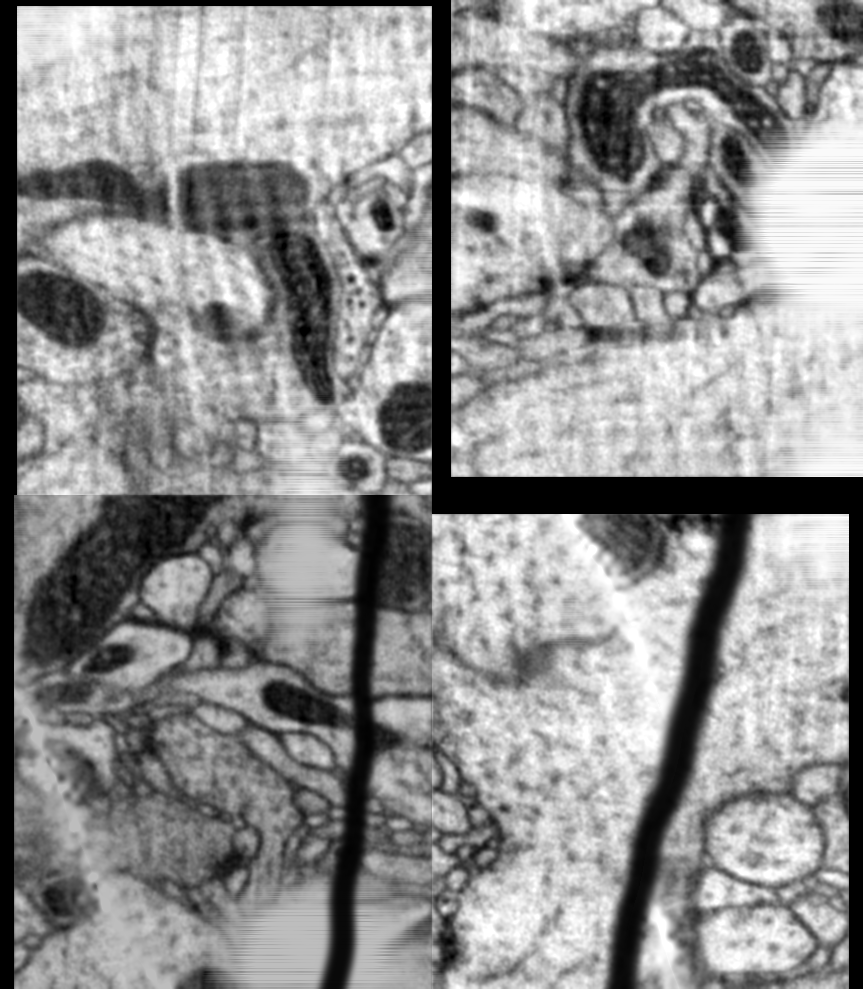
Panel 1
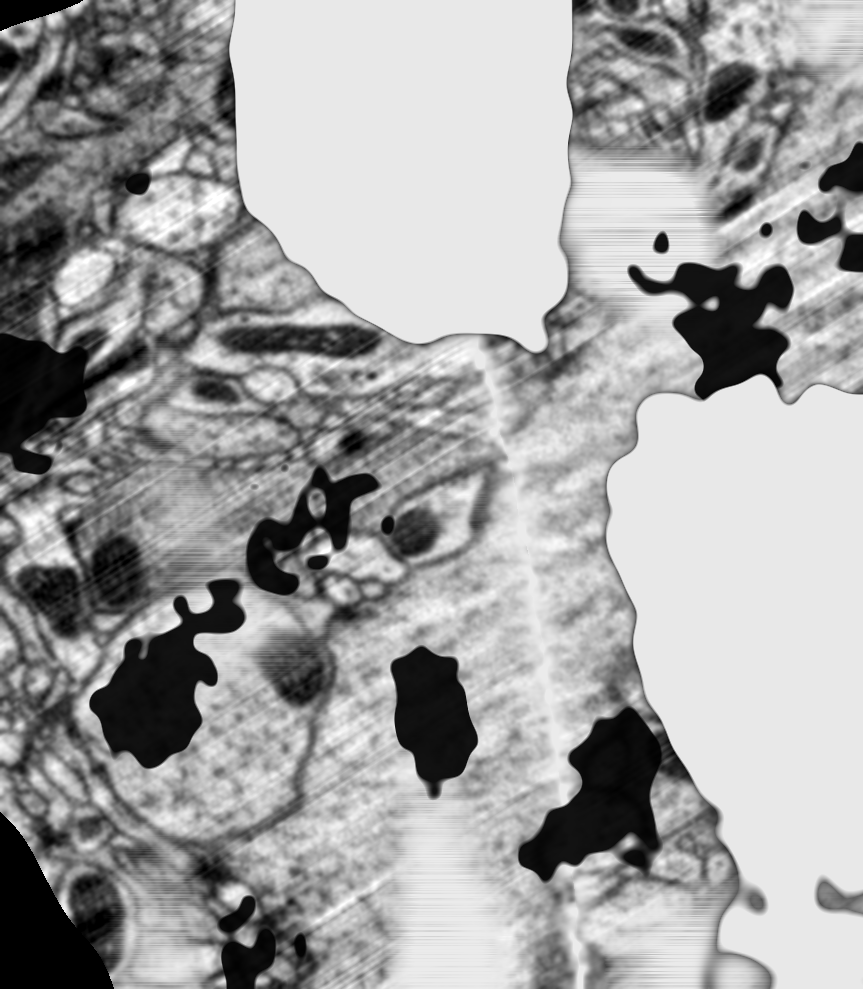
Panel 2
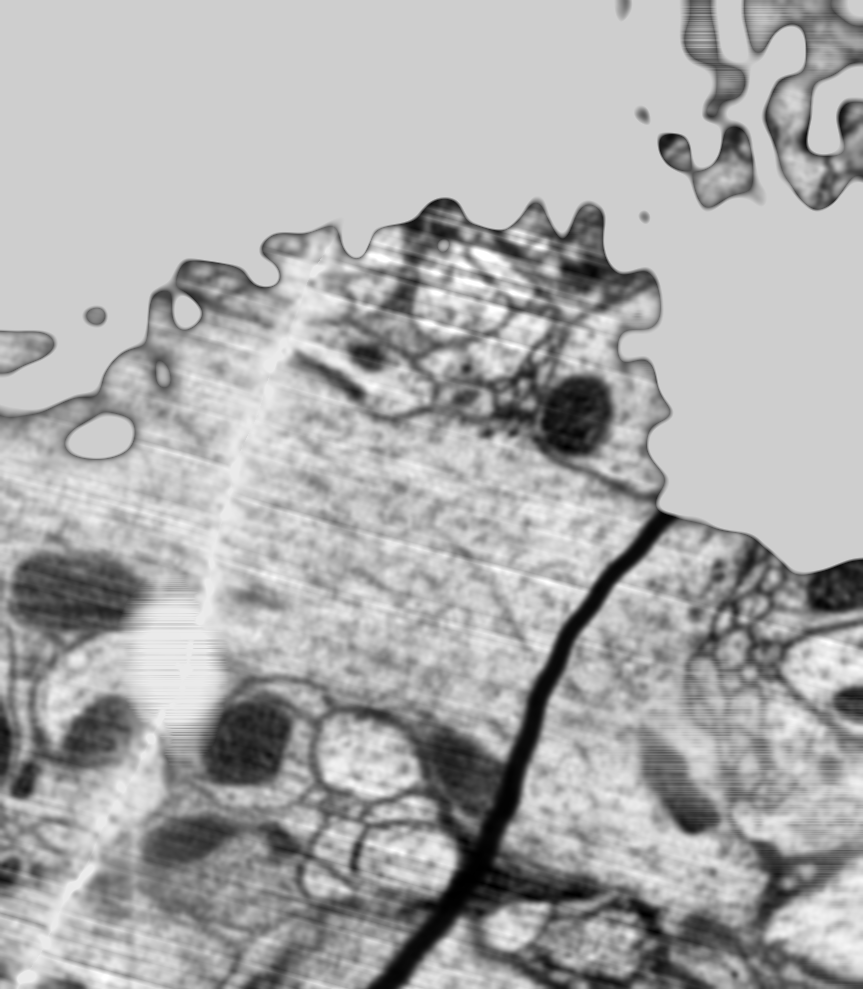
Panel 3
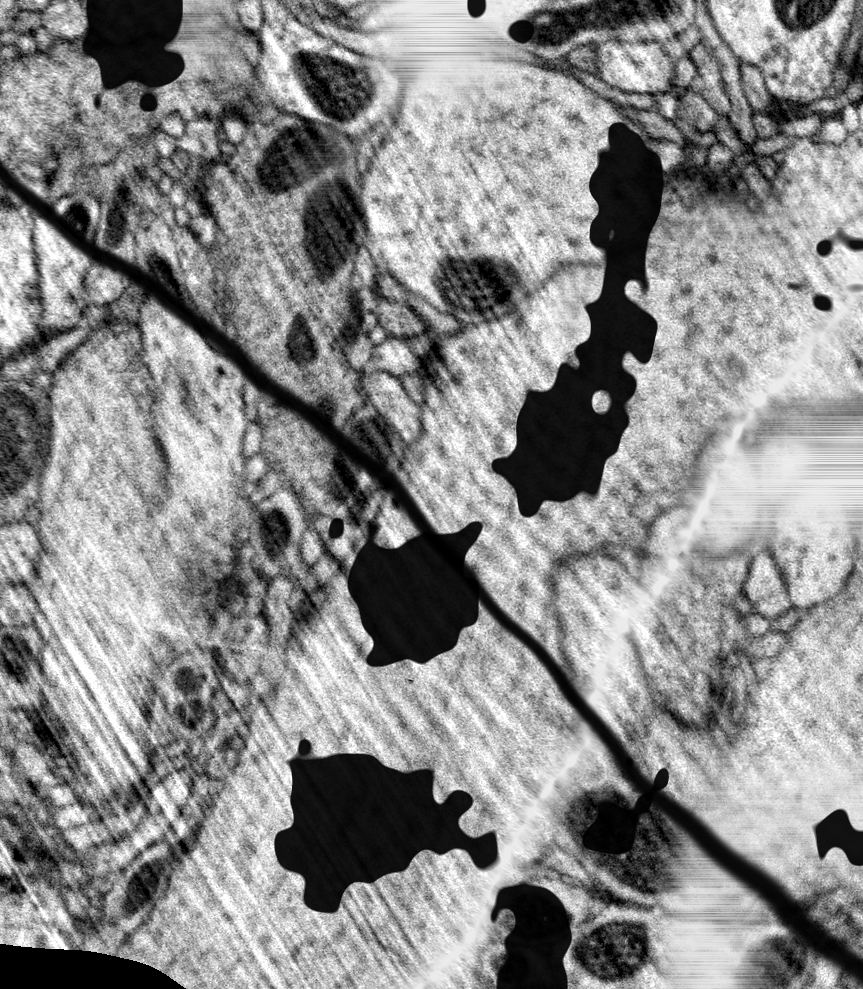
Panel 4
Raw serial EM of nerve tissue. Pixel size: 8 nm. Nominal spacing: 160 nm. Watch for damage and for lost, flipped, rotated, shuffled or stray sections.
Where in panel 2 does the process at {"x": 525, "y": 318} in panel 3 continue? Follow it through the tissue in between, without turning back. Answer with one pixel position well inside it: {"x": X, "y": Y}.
{"x": 362, "y": 556}

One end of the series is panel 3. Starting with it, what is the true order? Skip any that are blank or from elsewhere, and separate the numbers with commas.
3, 1, 2, 4

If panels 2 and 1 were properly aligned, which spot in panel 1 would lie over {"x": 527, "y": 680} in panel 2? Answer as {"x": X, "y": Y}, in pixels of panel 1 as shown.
{"x": 745, "y": 645}

